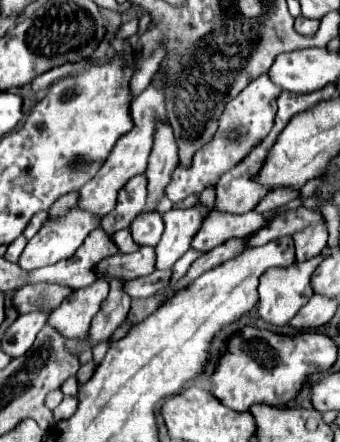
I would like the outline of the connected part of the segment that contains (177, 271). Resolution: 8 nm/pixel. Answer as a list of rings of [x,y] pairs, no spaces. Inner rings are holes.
[[[188,250],[176,264],[174,264],[174,276],[172,276],[172,282],[176,282],[180,276],[184,276],[184,272],[190,268],[190,264],[196,260],[196,258],[200,258],[202,254],[200,254],[200,250]]]

